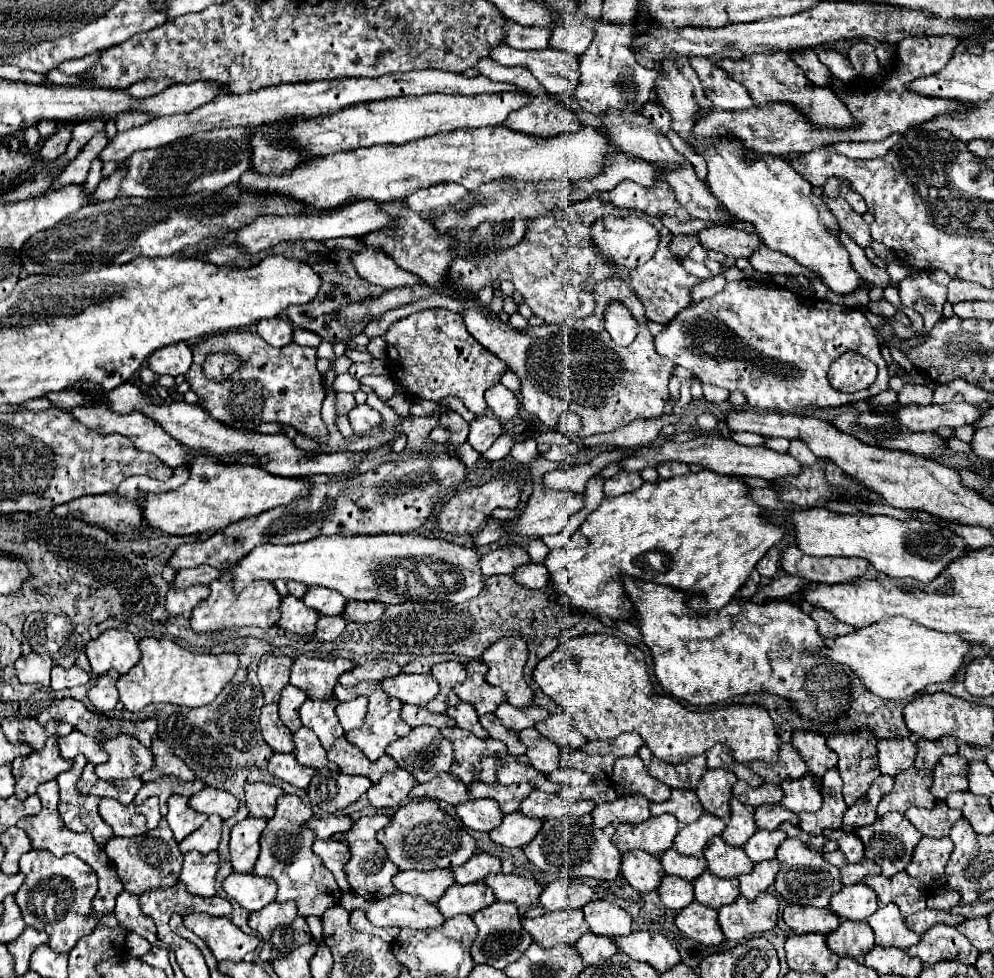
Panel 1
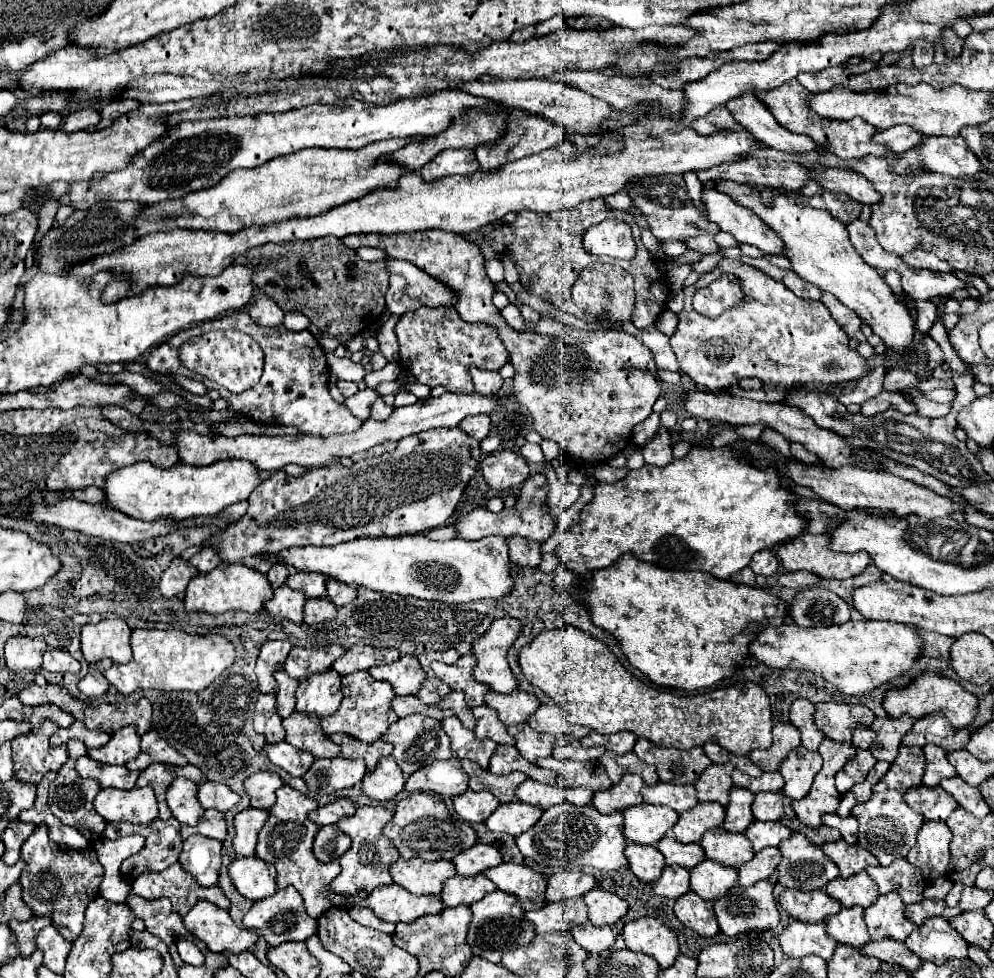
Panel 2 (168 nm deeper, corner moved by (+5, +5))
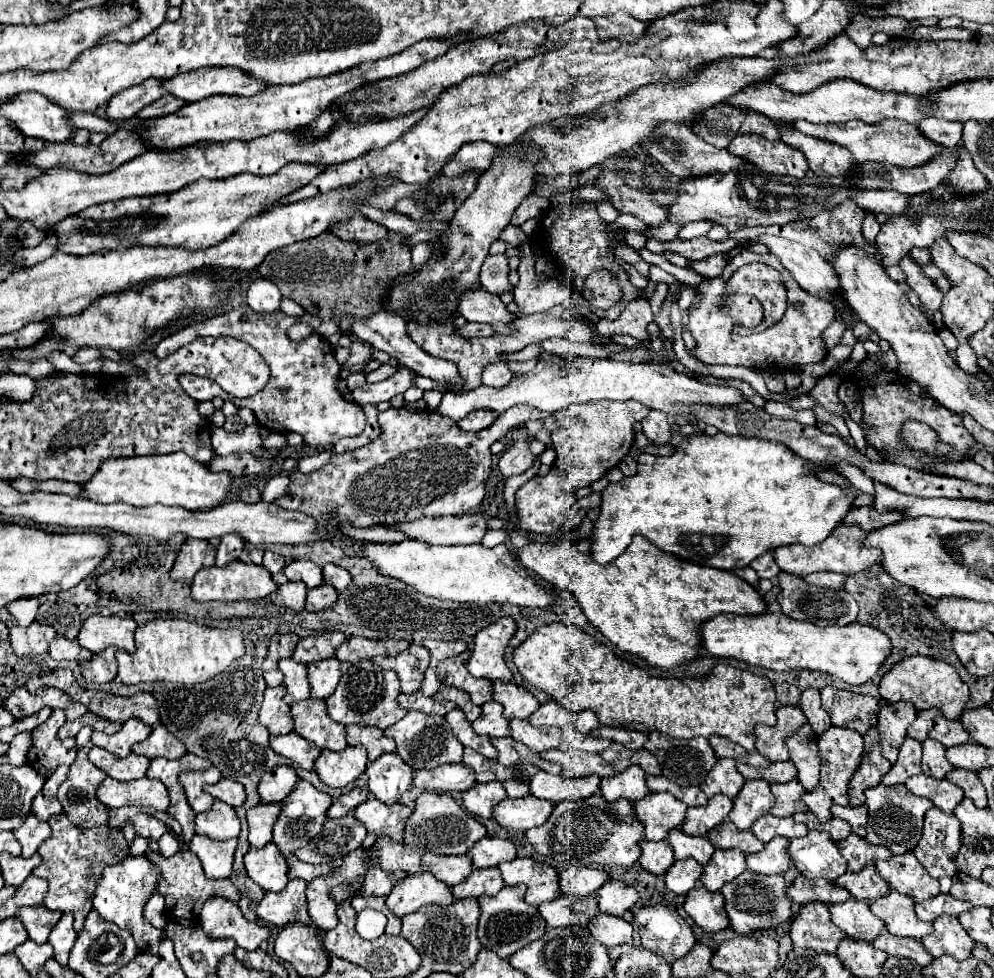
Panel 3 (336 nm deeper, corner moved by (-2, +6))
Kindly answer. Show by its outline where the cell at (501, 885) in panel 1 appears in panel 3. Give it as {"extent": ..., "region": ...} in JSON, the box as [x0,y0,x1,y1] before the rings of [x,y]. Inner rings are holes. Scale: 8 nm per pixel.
{"extent":[498,859,562,907],"region":[[[534,859],[506,861],[498,865],[504,885],[526,885],[526,903],[538,907],[544,901],[558,899],[562,895],[558,885],[558,875],[550,865],[538,863]]]}

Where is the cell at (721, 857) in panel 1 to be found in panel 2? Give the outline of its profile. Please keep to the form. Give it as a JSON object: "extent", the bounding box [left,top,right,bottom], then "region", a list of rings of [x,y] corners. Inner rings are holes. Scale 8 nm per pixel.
{"extent":[701,828,755,866],"region":[[[713,828],[703,834],[701,846],[709,860],[721,862],[725,866],[741,866],[755,854],[749,840],[743,834],[729,834],[723,828]]]}

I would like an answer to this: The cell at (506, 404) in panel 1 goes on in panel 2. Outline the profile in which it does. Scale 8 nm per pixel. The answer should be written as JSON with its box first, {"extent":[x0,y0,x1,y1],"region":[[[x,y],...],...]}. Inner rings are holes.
{"extent":[471,370,503,394],"region":[[[473,370],[471,374],[473,374],[475,390],[481,394],[497,394],[503,384],[501,374],[495,370]]]}

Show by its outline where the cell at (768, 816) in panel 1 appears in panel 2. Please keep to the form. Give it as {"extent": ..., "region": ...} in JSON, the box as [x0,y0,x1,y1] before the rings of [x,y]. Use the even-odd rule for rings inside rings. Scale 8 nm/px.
{"extent":[753,792,795,820],"region":[[[759,792],[753,802],[753,814],[757,820],[781,820],[783,816],[795,818],[795,812],[791,808],[791,798],[787,798],[783,792]]]}

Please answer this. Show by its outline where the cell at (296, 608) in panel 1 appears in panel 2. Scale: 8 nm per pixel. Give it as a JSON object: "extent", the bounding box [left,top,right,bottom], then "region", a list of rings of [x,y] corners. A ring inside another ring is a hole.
{"extent":[265,586,305,624],"region":[[[281,586],[275,590],[273,598],[265,604],[265,610],[275,616],[283,616],[287,620],[293,620],[297,624],[303,622],[303,606],[305,606],[305,594],[291,590],[289,586]]]}

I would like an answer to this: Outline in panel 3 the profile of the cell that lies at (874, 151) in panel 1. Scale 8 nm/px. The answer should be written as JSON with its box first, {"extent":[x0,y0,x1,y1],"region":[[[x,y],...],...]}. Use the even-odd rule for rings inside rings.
{"extent":[920,119,962,147],"region":[[[924,119],[920,125],[920,133],[928,135],[934,143],[940,143],[942,147],[954,147],[956,139],[962,137],[962,125],[958,121],[948,121],[948,119]]]}

